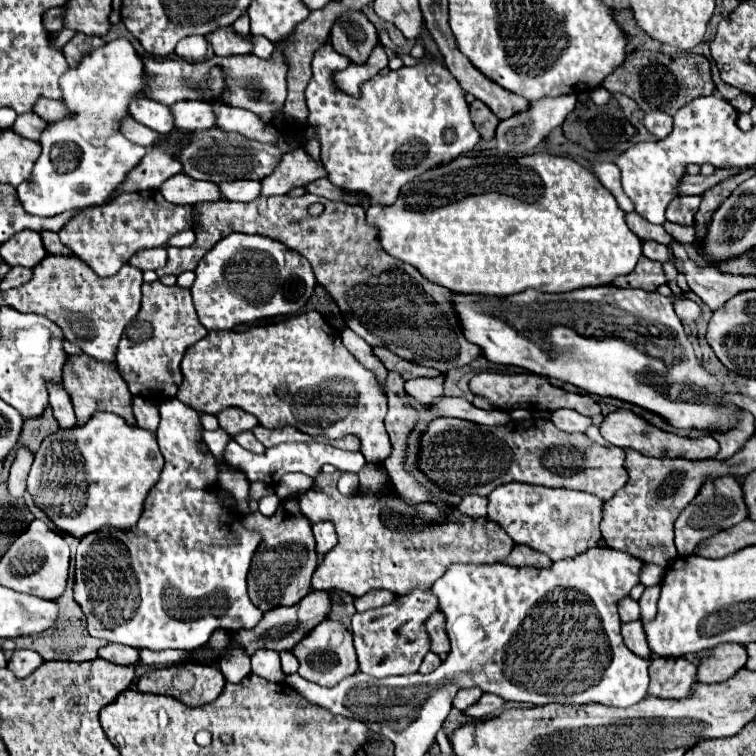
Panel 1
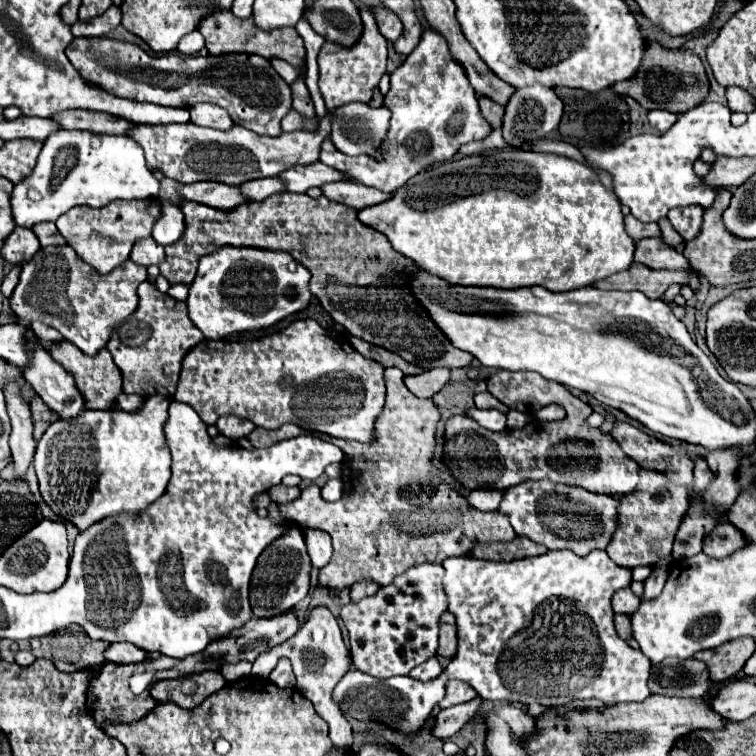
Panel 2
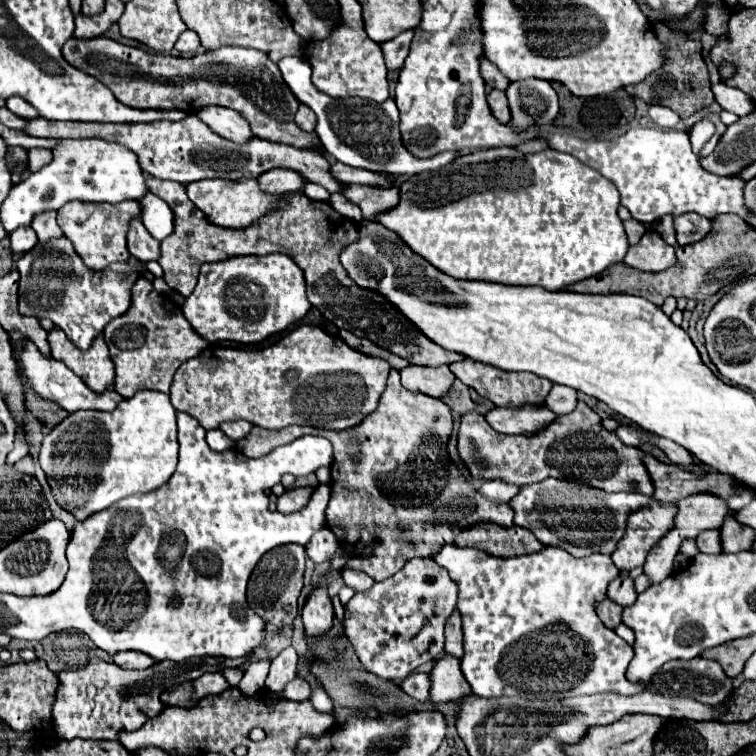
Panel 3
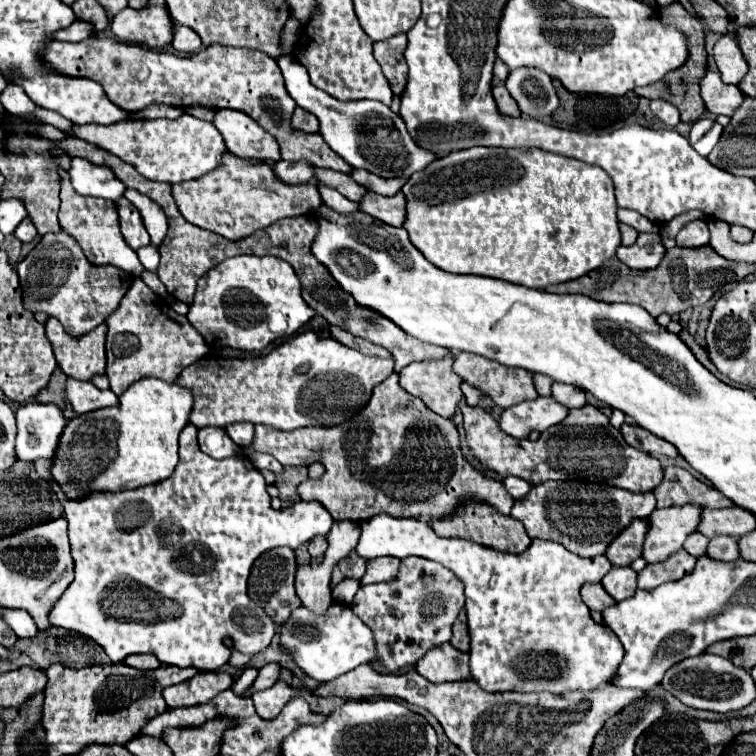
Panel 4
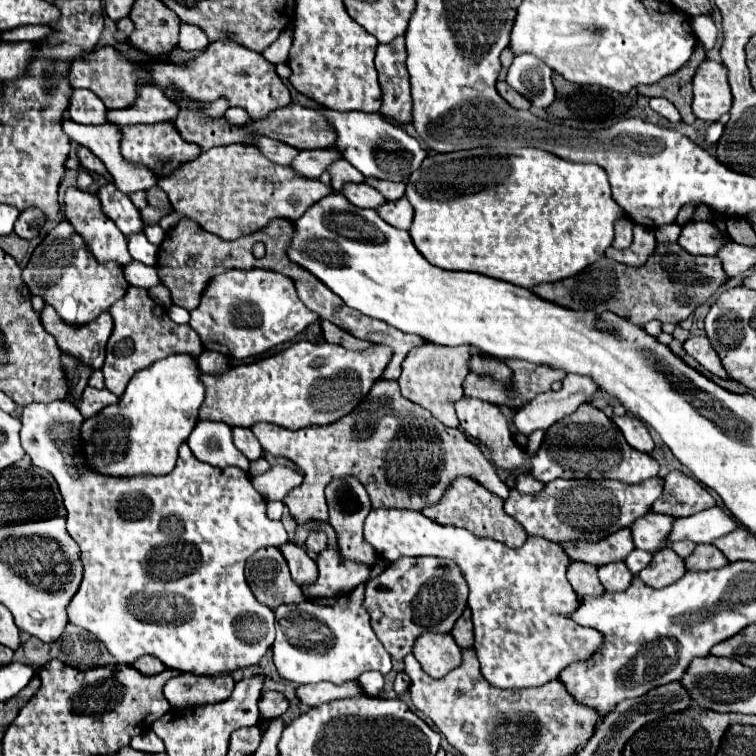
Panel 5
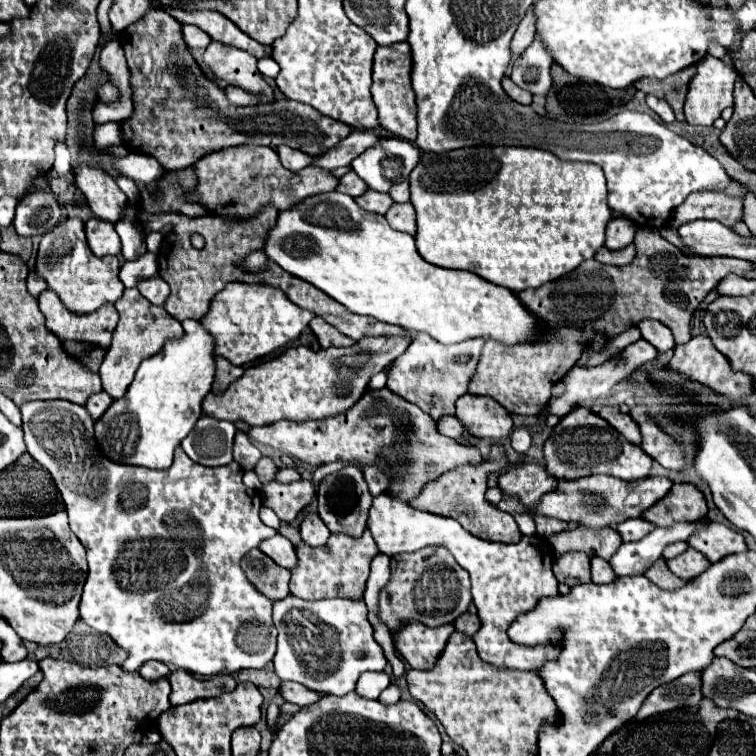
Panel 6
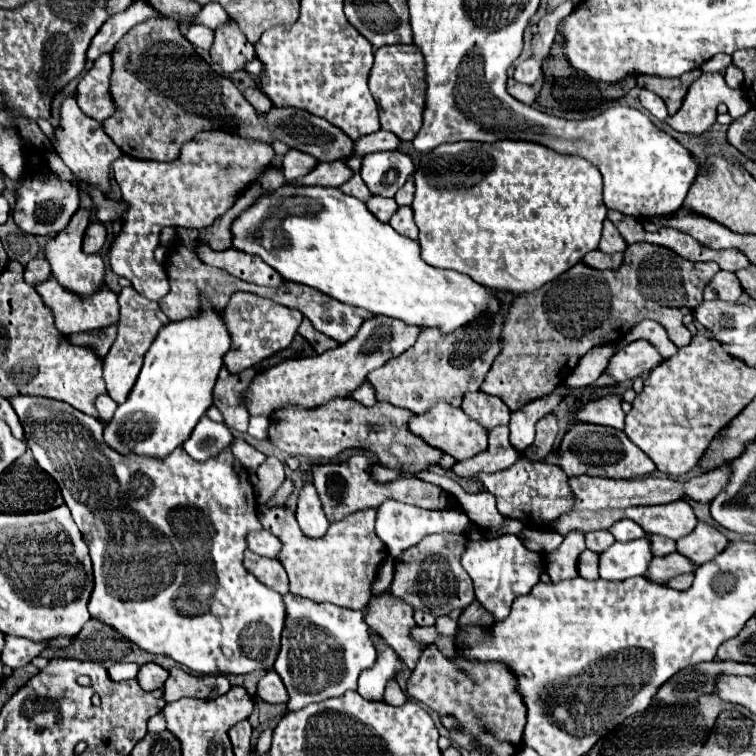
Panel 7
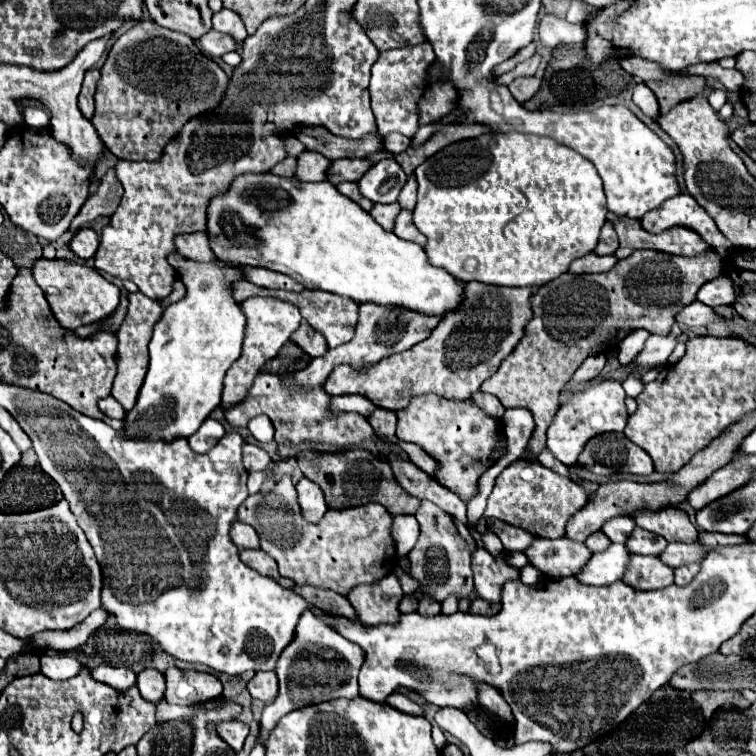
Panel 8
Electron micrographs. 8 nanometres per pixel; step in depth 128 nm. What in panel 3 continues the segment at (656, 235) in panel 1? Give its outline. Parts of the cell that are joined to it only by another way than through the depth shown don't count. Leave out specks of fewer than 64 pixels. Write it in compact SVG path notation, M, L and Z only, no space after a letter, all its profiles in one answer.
M626 220L624 222L624 230L628 234L628 242L630 244L636 244L644 236L644 232L646 232L646 228L638 220Z

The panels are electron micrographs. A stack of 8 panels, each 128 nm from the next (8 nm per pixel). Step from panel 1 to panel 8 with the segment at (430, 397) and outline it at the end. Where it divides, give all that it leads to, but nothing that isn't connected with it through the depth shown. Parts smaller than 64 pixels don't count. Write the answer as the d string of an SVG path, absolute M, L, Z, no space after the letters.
M468 282L464 284L460 306L454 312L448 312L424 342L360 370L346 364L336 366L322 388L330 396L368 396L378 408L394 412L406 408L412 396L428 392L450 400L466 400L480 390L482 382L496 372L524 336L524 328L532 318L530 294L532 288L500 288Z

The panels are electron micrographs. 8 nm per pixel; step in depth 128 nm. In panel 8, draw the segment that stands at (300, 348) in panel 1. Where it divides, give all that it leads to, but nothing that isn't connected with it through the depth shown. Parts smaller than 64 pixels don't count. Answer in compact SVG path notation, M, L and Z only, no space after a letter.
M360 304L356 336L348 344L328 350L324 356L314 358L304 370L290 374L290 376L282 376L282 380L286 386L292 386L292 384L322 386L334 366L350 364L354 368L362 368L364 364L366 366L376 364L390 354L400 354L404 350L410 350L414 344L426 340L440 320L442 316L420 316L420 312L408 312L408 308L380 308L380 304Z

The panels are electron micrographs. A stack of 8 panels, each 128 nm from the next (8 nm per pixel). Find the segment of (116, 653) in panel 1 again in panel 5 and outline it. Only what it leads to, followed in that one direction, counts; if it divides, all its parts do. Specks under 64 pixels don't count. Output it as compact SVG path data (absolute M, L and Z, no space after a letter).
M142 656L140 660L134 662L134 668L138 672L142 672L144 676L156 676L156 674L160 674L160 672L166 670L166 666L160 660L156 660L154 656Z

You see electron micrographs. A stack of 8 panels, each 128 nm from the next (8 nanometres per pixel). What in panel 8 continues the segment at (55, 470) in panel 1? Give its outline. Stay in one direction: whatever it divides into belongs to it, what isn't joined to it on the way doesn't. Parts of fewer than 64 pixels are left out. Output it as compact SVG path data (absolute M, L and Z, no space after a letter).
M270 172L238 176L226 194L214 196L208 204L206 232L216 262L194 262L180 254L170 254L168 262L186 286L186 296L164 308L162 318L154 326L150 340L150 366L142 384L136 406L126 414L126 436L134 440L166 440L176 436L192 436L204 418L220 406L222 380L226 370L238 360L244 342L246 316L232 296L232 284L244 280L244 266L256 266L282 272L306 288L322 288L346 296L354 302L376 302L404 306L428 316L442 316L452 312L462 300L462 286L446 270L428 262L422 246L400 240L394 232L386 232L374 218L360 210L356 202L348 200L330 182L300 182L296 178L282 178Z

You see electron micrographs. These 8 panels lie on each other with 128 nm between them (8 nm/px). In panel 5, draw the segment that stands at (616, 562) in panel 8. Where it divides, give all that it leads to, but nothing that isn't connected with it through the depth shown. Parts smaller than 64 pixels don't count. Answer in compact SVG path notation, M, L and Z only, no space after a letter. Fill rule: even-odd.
M708 508L698 512L696 516L676 518L672 522L672 536L668 536L668 544L672 546L678 540L690 540L694 544L710 544L716 538L736 530L736 522L720 508ZM632 550L628 556L626 556L626 566L632 574L638 574L640 570L644 570L650 562L652 562L652 552L644 552L644 550Z

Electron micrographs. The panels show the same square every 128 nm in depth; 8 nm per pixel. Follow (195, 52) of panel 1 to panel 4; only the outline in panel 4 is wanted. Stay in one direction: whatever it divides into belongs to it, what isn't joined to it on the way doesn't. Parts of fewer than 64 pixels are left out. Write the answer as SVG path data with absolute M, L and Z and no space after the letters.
M178 24L176 32L174 32L172 46L174 46L174 50L178 50L182 54L194 54L194 52L198 52L202 48L202 40L192 28Z

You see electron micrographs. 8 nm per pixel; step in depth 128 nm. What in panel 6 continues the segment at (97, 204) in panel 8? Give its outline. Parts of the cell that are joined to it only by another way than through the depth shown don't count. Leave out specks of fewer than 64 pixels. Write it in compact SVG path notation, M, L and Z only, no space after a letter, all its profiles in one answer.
M66 218L52 228L52 232L42 236L36 256L36 274L48 282L48 288L60 296L68 310L78 314L88 314L104 304L114 304L124 292L124 284L118 278L118 258L108 255L104 256L105 260L98 260L88 250L84 236L84 220Z

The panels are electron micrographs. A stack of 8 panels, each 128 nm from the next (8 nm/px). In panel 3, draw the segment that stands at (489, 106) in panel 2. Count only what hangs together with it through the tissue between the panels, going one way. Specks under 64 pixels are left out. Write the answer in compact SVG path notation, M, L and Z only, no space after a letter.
M492 90L488 94L488 104L490 104L490 110L492 114L502 122L502 124L508 124L510 122L510 108L508 108L508 100L506 100L506 94L500 92L500 90Z

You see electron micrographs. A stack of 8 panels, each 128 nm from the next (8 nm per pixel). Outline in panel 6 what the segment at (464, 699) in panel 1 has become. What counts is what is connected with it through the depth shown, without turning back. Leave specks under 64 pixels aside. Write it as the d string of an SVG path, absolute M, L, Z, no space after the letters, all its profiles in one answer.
M416 620L404 626L406 628L400 628L400 632L392 636L398 654L404 658L404 662L410 664L410 668L432 668L450 634L454 632L454 626L444 624L440 628L428 628L424 624L416 624Z

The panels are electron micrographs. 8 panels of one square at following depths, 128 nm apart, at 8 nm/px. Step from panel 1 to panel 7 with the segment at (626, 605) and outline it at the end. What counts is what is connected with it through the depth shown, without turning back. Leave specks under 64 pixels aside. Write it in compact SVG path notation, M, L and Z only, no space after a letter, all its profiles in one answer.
M586 550L580 554L580 562L578 562L578 576L586 578L586 580L596 580L598 578L598 554Z

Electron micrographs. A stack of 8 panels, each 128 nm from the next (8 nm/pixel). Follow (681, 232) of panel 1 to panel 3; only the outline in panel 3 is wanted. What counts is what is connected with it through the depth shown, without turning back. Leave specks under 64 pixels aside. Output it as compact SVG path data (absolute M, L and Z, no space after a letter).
M664 216L664 218L656 220L652 226L654 226L654 230L660 232L660 236L662 236L670 246L676 246L676 230L674 230L674 218L672 218L672 216Z

